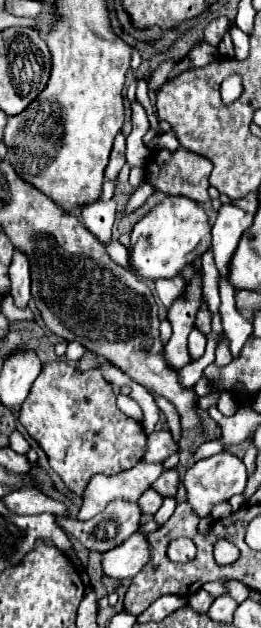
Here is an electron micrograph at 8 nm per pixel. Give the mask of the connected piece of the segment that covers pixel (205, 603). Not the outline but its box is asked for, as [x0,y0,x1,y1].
[188,590,214,612]

